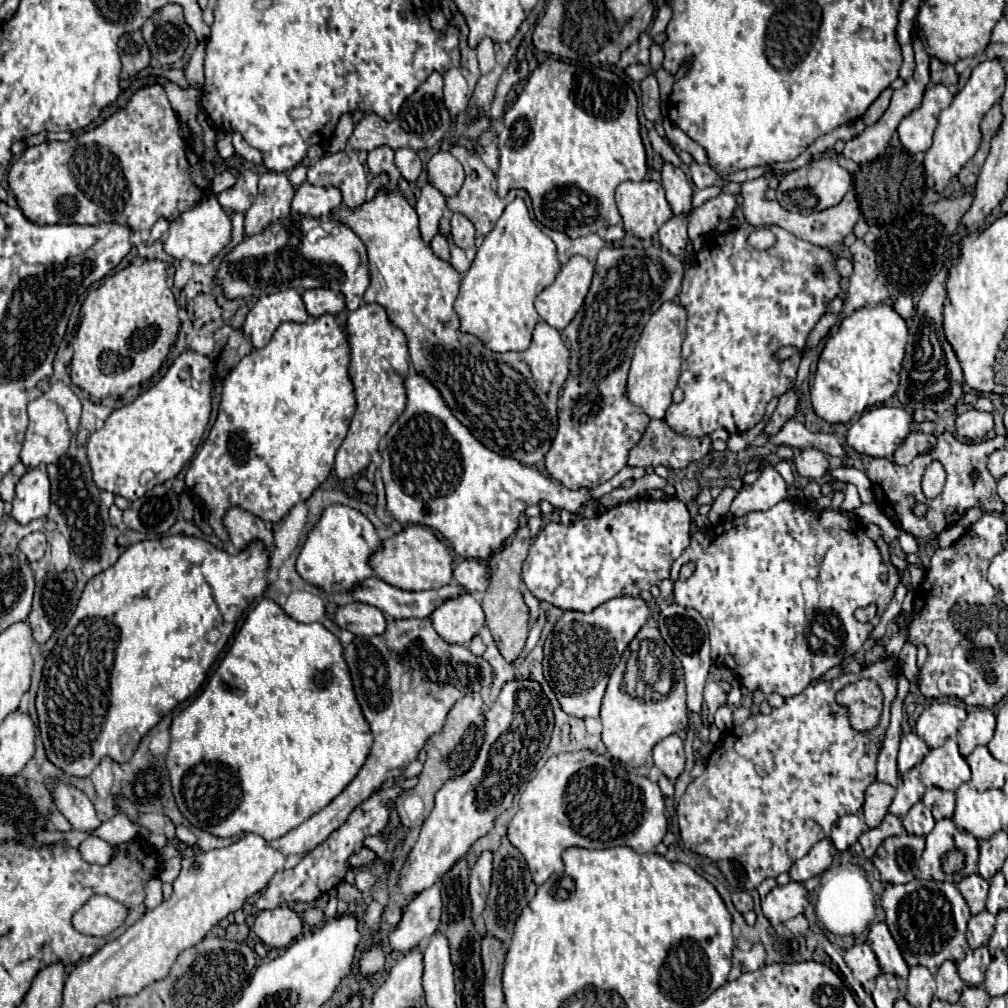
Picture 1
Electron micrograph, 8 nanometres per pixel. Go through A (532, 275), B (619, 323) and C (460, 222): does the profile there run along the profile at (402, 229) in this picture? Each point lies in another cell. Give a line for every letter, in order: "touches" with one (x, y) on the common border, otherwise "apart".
A: touches (478, 336)
B: touches (569, 360)
C: apart

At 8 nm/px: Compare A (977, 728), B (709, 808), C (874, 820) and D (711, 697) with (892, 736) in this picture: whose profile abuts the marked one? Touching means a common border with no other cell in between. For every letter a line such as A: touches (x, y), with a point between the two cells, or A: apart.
A: apart
B: touches (887, 725)
C: touches (886, 783)
D: apart

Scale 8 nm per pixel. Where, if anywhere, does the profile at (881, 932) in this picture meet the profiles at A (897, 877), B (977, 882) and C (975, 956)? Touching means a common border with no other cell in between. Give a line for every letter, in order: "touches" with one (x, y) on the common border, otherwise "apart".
A: apart
B: apart
C: apart

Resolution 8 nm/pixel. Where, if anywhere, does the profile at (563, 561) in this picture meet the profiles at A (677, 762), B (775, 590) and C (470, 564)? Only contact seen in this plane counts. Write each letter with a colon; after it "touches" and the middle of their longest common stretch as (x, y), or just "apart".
A: apart
B: touches (682, 553)
C: apart

